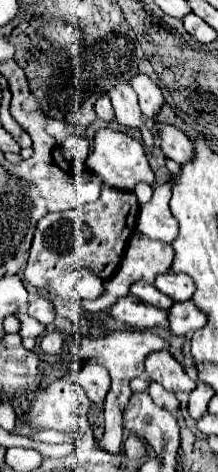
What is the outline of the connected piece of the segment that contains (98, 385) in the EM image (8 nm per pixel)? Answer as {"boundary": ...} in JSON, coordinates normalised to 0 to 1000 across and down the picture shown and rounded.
{"boundary":[[[381,773],[362,786],[307,788],[289,803],[381,820],[417,854],[472,854],[500,828],[500,794],[482,778]]]}

